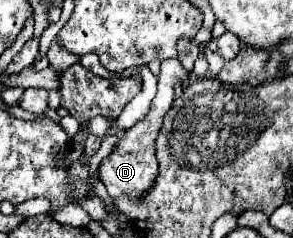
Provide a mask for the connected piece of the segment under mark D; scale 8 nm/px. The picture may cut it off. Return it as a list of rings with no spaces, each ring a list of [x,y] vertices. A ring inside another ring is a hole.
[[[177,59],[163,61],[161,73],[159,73],[159,89],[157,89],[155,99],[151,101],[149,113],[127,131],[127,135],[117,143],[113,153],[109,157],[105,157],[103,163],[99,165],[99,179],[103,181],[103,185],[107,187],[107,193],[113,199],[117,199],[121,195],[127,195],[131,199],[141,199],[145,193],[151,191],[151,185],[155,185],[155,179],[159,175],[159,161],[155,157],[155,139],[159,135],[167,109],[171,109],[171,105],[173,105],[173,99],[175,99],[173,89],[177,83],[181,83],[185,87],[189,83],[189,73],[179,65]]]

